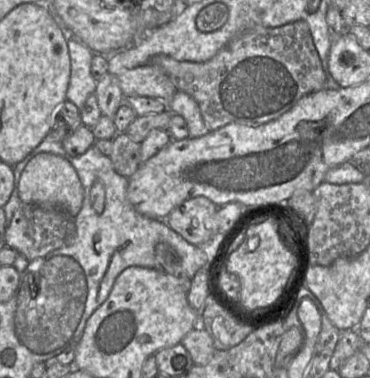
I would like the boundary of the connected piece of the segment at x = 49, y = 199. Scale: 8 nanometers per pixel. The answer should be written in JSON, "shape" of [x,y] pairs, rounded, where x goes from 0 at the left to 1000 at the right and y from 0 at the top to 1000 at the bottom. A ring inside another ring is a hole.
{"shape":[[[111,402],[86,413],[59,452],[49,516],[65,540],[154,548],[203,574],[222,550],[227,497],[203,444],[168,413]]]}

